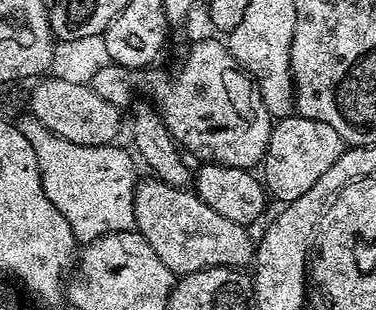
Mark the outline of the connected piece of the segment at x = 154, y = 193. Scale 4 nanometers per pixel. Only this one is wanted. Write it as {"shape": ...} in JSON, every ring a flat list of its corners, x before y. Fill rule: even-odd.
{"shape":[[155,177,141,178,133,193,135,230,140,232,146,241,150,241,150,249,158,253,162,265,170,269,173,276,189,275,207,267,234,267,244,269,254,259,254,239,248,236,249,228,242,223,230,221,222,217,222,213,214,213,210,205,203,203,197,197,195,190,182,187,171,187]]}

